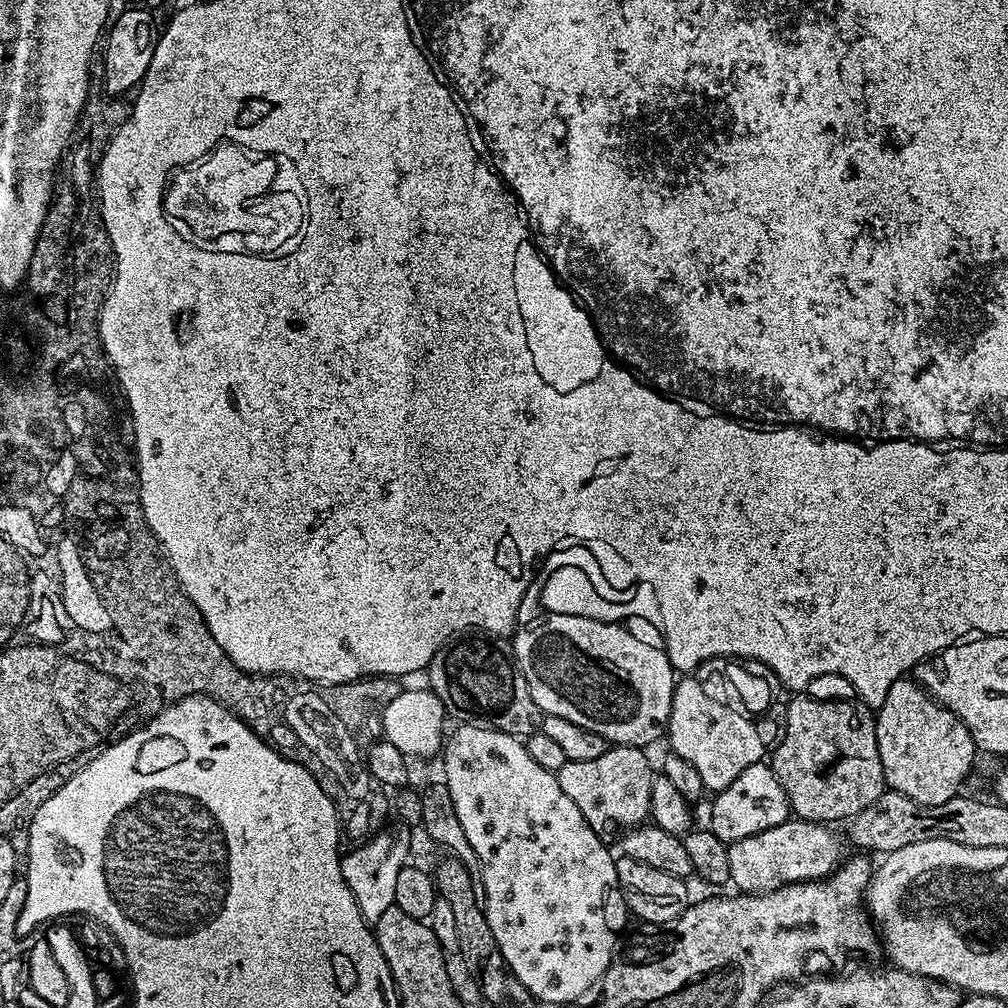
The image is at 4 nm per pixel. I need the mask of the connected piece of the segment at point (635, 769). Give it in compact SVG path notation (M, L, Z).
M609 746L606 754L601 754L598 758L586 762L567 760L562 766L562 770L555 772L558 778L558 786L562 786L562 790L574 802L574 806L578 806L578 810L582 810L582 818L586 818L590 830L594 830L594 834L598 834L600 840L611 841L612 835L615 837L621 830L634 828L649 819L650 788L654 769L652 769L652 764L648 761L646 753L644 748Z

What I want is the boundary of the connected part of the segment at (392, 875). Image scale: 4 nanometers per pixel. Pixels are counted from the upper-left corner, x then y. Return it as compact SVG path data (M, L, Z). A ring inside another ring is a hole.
M388 828L385 832L376 832L365 844L343 853L340 858L342 878L346 878L346 886L350 886L350 894L354 894L354 902L358 902L358 910L362 910L362 918L374 926L382 913L390 910L395 902L398 874L404 865L409 863L408 836L405 829Z

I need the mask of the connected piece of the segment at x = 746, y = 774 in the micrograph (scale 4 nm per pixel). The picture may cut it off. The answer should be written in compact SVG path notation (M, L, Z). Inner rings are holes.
M764 762L742 770L726 790L715 793L713 800L710 830L727 845L750 838L750 834L762 834L762 830L770 830L770 826L778 826L790 816L786 790L782 790L774 770Z

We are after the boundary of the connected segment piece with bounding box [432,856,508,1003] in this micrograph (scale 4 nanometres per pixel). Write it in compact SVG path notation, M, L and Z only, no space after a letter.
M448 856L446 858L439 864L437 870L434 870L432 877L439 897L449 903L454 919L457 920L458 953L480 985L483 999L487 1003L489 1001L502 1002L505 999L505 978L508 971L501 951L498 950L498 942L491 933L490 924L486 922L475 877L473 873L472 876L469 873L471 872L469 867L456 857Z

